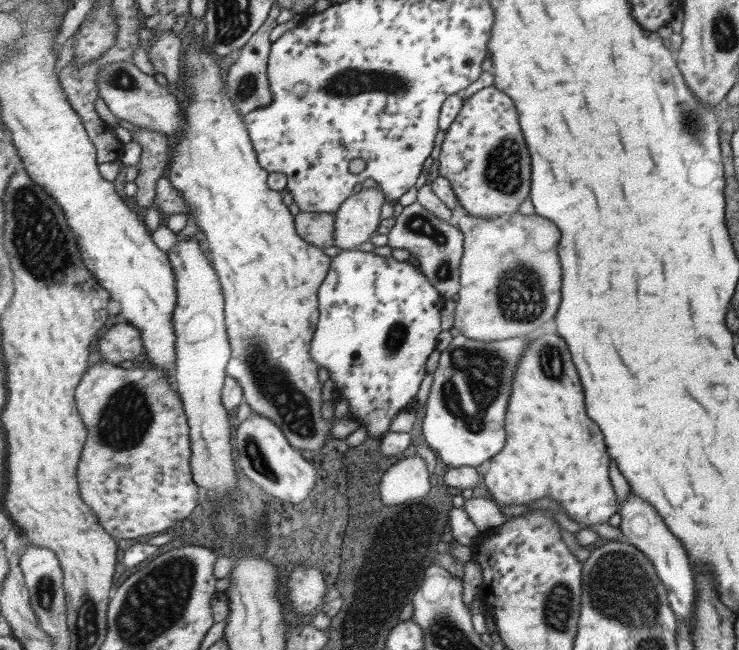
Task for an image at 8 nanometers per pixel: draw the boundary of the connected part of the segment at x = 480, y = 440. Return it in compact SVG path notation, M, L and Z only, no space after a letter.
M457 335L442 351L425 406L422 434L446 466L485 468L507 444L507 408L515 372L531 340L526 337L478 341Z

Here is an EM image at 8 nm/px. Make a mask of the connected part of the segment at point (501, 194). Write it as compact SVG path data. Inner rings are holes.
M495 85L468 98L445 134L439 161L439 176L447 178L459 203L472 216L502 219L515 216L525 198L530 198L531 156L519 124L519 111L511 95Z

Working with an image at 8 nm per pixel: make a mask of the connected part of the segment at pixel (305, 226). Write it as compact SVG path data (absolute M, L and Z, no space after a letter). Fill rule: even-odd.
M303 212L296 216L299 236L318 247L335 246L335 213Z

